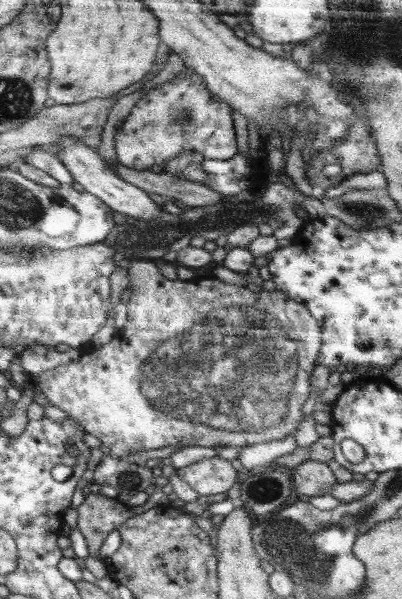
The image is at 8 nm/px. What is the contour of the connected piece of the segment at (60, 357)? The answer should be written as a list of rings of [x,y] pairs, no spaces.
[[[31,344],[26,346],[19,356],[23,369],[28,375],[35,378],[40,374],[44,374],[44,371],[75,361],[82,352],[83,349],[78,348],[70,348],[66,352],[59,352],[55,347]]]

